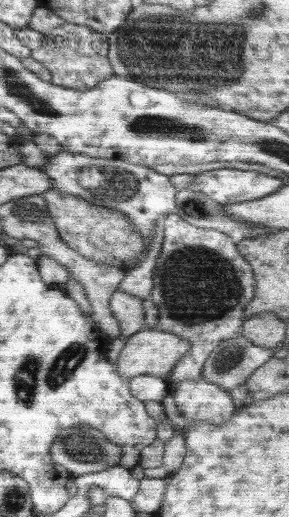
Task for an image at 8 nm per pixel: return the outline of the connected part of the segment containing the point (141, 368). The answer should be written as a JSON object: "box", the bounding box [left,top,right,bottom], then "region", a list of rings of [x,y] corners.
{"box":[115,327,190,380],"region":[[[145,327],[145,329],[138,331],[127,338],[127,342],[121,349],[115,364],[117,366],[118,374],[129,380],[139,375],[153,375],[155,377],[166,378],[173,367],[175,367],[177,360],[181,359],[181,356],[185,355],[190,347],[190,341],[187,341],[174,333]]]}

